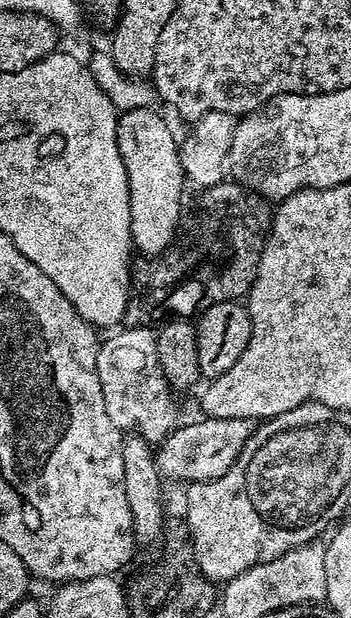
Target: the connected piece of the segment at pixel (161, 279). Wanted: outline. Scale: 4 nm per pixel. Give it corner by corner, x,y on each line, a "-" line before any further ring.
224,179
221,184
214,184
208,188
202,189
201,195
203,200
207,203
207,208
211,213
207,216
207,229
203,232
203,244
195,244
191,249
188,250
184,256
178,256
174,250
168,251
162,258
155,258
150,261
151,268
138,269
137,275
133,280
133,288
139,296
144,300
145,303
151,304
147,308
149,315
155,319
155,322
162,321
164,317
168,316
171,318
191,318
196,314
201,314
209,306
213,306
217,302
225,302
226,300
238,301
240,298
246,297
247,293
250,292
253,282
255,281
255,275
257,274
257,266
261,262
261,254
265,250
265,242
267,241
267,235
271,233
271,218
273,215
272,205
268,200
261,194
257,194
253,190
249,190
244,184
236,184
234,179

